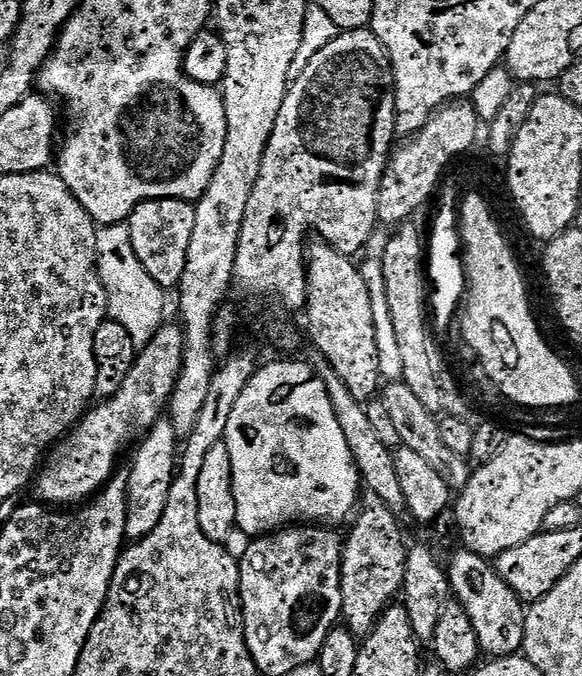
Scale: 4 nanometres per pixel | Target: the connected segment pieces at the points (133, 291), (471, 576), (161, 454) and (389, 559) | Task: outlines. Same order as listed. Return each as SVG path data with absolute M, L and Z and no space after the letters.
M127 223L122 224L105 224L96 233L96 269L100 275L102 286L106 290L106 298L108 299L108 316L113 320L117 320L122 326L126 326L126 331L130 333L130 338L134 338L137 346L149 344L156 331L165 323L164 317L164 296L166 296L165 289L158 286L158 282L154 282L154 278L150 278L150 274L146 274L146 266L142 266L142 262L138 262L138 254L134 254L134 246L130 243L130 230Z
M459 550L447 561L448 581L452 584L452 596L466 610L470 622L474 626L474 634L480 643L481 653L485 657L515 656L524 647L524 617L526 615L525 601L520 599L514 590L496 573L495 567L485 557L477 552Z
M161 418L158 423L156 423L155 426L149 430L147 436L143 437L143 439L139 441L138 447L135 449L135 452L137 452L136 457L134 457L132 460L132 469L127 469L126 472L128 477L128 501L126 502L126 537L129 541L135 542L141 540L143 536L148 536L150 534L150 530L154 530L154 526L158 526L158 522L162 522L162 510L166 510L166 502L170 498L170 486L172 485L172 479L175 478L178 471L178 444L176 448L176 443L178 443L178 437L171 420L168 418Z
M365 491L362 503L351 521L352 529L348 536L346 532L346 539L343 541L344 557L340 559L340 615L343 627L357 638L363 638L374 630L378 618L401 595L404 587L408 548L396 520L399 520L397 513L390 511L386 502L378 498L378 494Z

